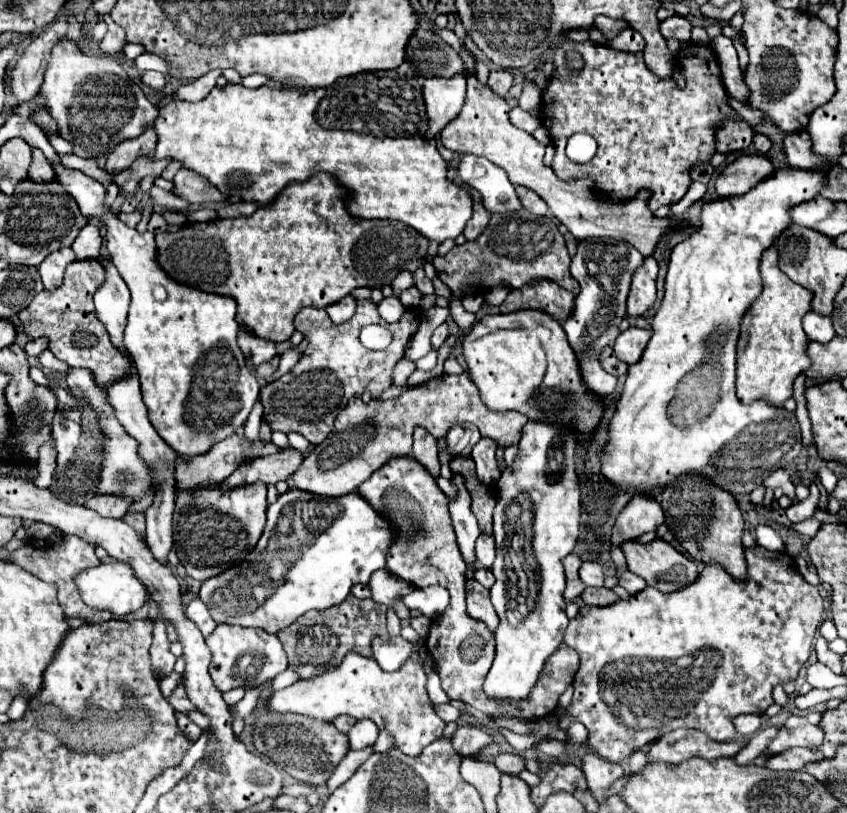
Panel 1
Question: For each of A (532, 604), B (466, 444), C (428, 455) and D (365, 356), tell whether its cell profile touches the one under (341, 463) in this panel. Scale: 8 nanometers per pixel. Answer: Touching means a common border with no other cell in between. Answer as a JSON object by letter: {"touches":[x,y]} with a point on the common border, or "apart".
{"A":{"touches":[521,431]},"B":{"touches":[463,424]},"C":{"touches":[426,431]},"D":{"touches":[334,420]}}

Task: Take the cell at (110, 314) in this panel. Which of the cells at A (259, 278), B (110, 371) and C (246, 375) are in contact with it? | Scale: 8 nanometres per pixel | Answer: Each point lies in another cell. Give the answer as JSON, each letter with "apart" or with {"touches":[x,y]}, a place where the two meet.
{"A":"apart","B":{"touches":[98,316]},"C":{"touches":[129,303]}}

